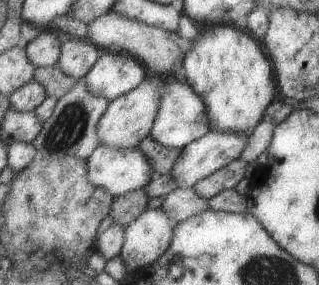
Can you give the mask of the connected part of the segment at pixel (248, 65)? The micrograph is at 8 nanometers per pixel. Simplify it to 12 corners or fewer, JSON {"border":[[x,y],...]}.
{"border":[[199,26],[187,82],[212,131],[251,133],[275,100],[261,43]]}

